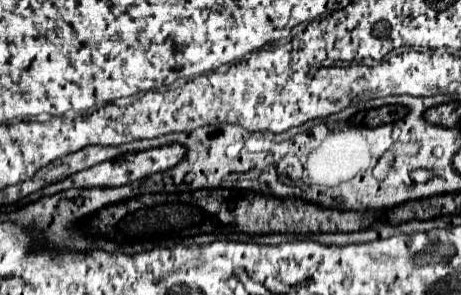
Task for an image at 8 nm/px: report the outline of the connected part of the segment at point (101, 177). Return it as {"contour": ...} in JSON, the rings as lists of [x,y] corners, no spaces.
{"contour":[[[171,144],[171,146],[161,146],[161,148],[153,148],[153,150],[145,150],[145,152],[137,152],[137,154],[125,154],[125,156],[119,156],[117,160],[109,160],[109,162],[101,162],[101,164],[95,164],[87,170],[81,170],[81,172],[75,172],[73,176],[61,180],[61,182],[55,182],[55,194],[61,192],[61,190],[67,190],[67,188],[93,188],[93,186],[99,186],[99,188],[105,188],[105,186],[125,186],[125,184],[133,184],[133,182],[139,182],[155,172],[163,172],[167,168],[173,168],[181,158],[185,156],[185,148],[179,146],[179,144]]]}

